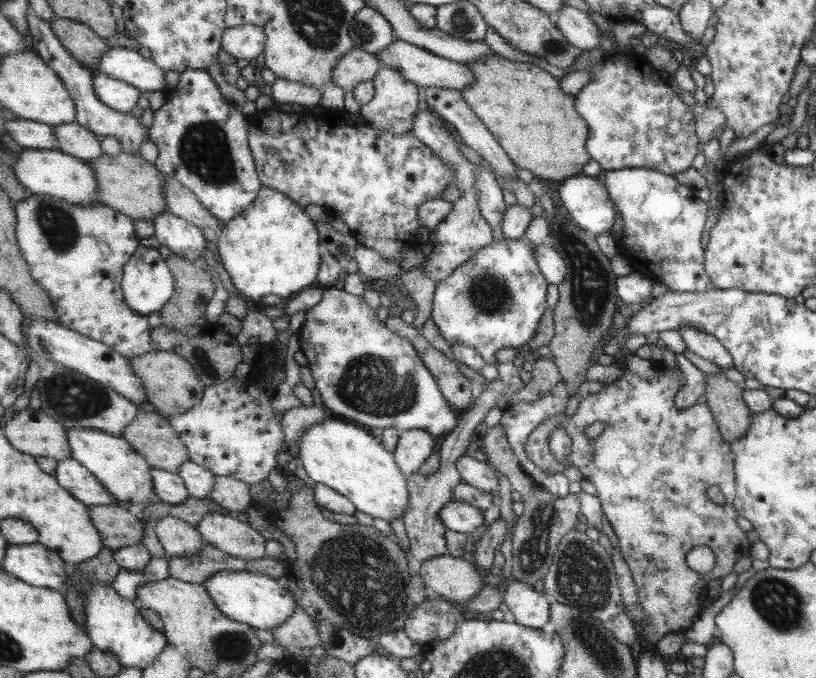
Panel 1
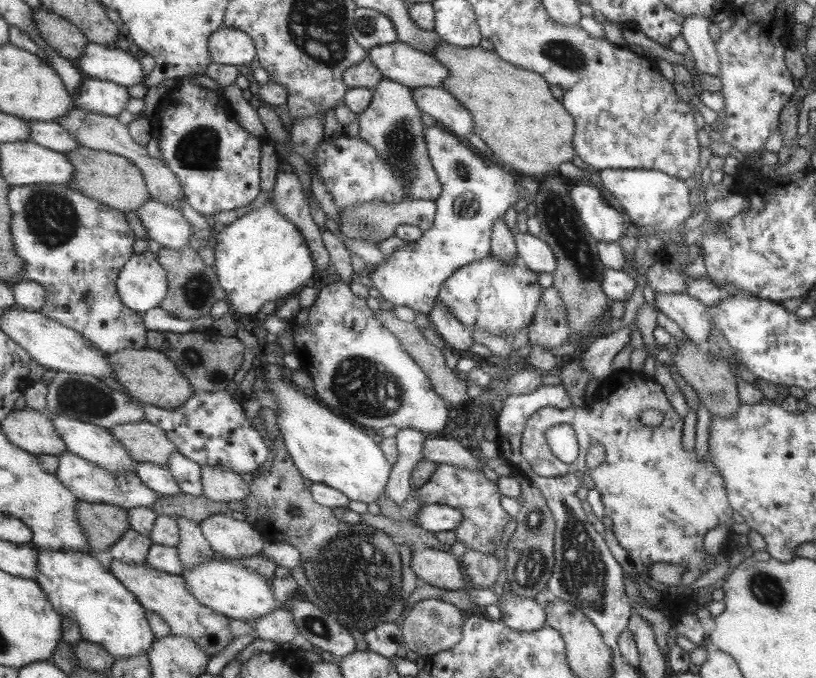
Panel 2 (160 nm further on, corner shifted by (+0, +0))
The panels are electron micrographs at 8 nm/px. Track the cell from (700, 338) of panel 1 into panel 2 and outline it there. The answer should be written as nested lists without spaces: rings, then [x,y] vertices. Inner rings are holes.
[[[653,292],[648,293],[648,298],[655,310],[671,318],[687,339],[704,346],[710,331],[710,316],[699,300],[685,292]]]

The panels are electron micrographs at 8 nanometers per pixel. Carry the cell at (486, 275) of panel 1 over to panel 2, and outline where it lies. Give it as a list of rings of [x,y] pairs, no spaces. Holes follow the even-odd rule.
[[[491,254],[461,267],[440,287],[437,299],[465,326],[474,324],[491,335],[508,340],[519,328],[532,322],[535,306],[540,303],[541,287],[539,277],[519,261],[504,262]]]

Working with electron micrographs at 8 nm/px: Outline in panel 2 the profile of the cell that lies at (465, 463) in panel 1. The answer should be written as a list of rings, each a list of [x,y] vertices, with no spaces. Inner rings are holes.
[[[441,437],[424,438],[422,442],[422,460],[433,464],[445,463],[459,468],[479,469],[481,465],[477,455],[469,454],[461,444],[447,442]]]

